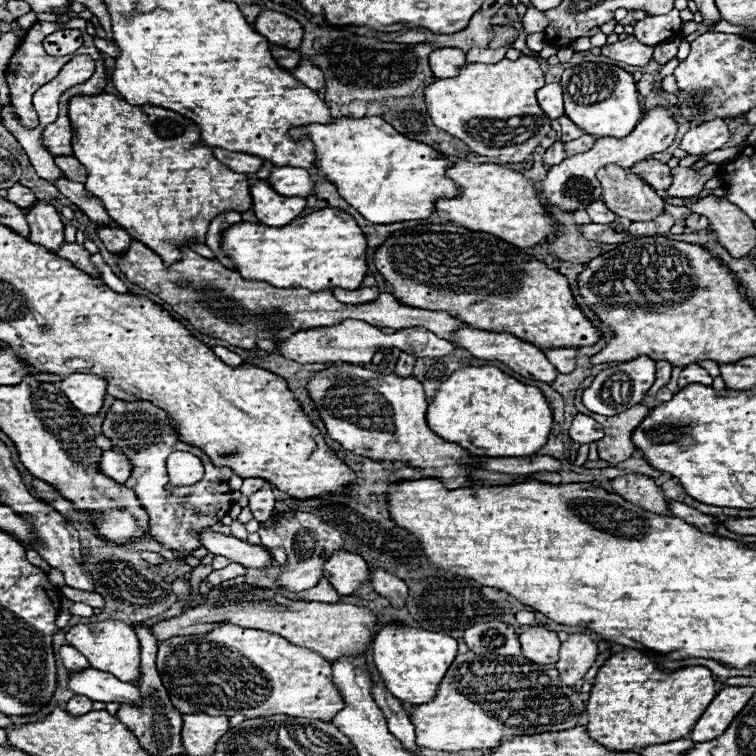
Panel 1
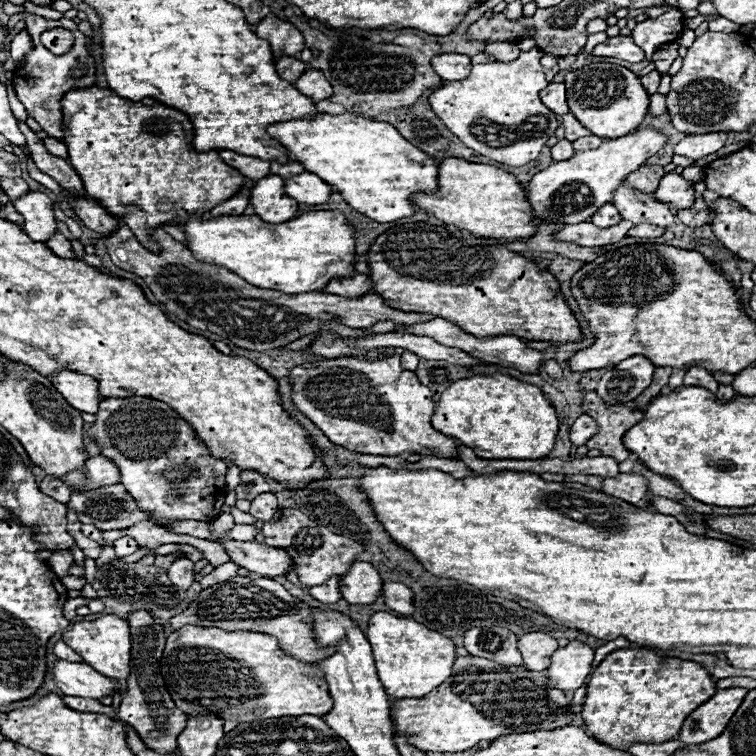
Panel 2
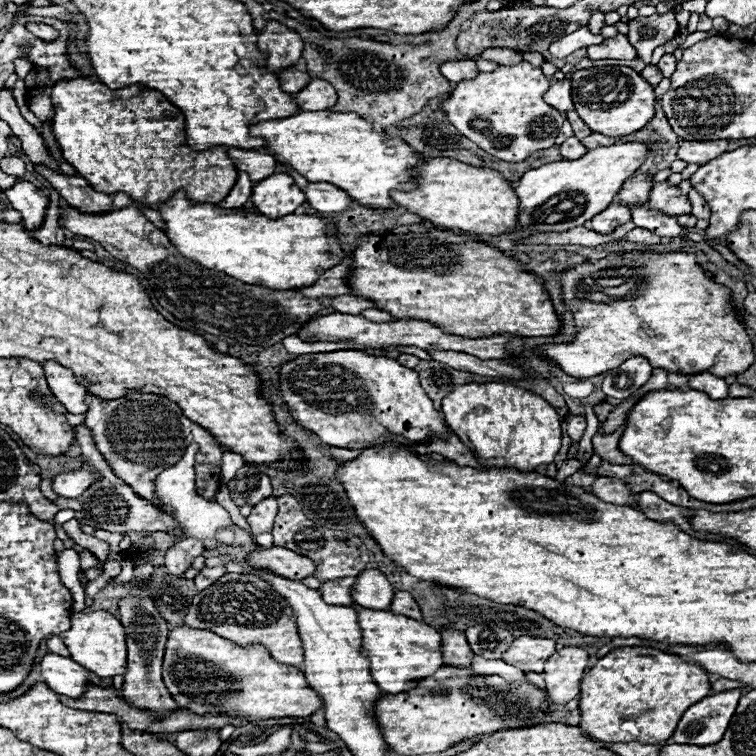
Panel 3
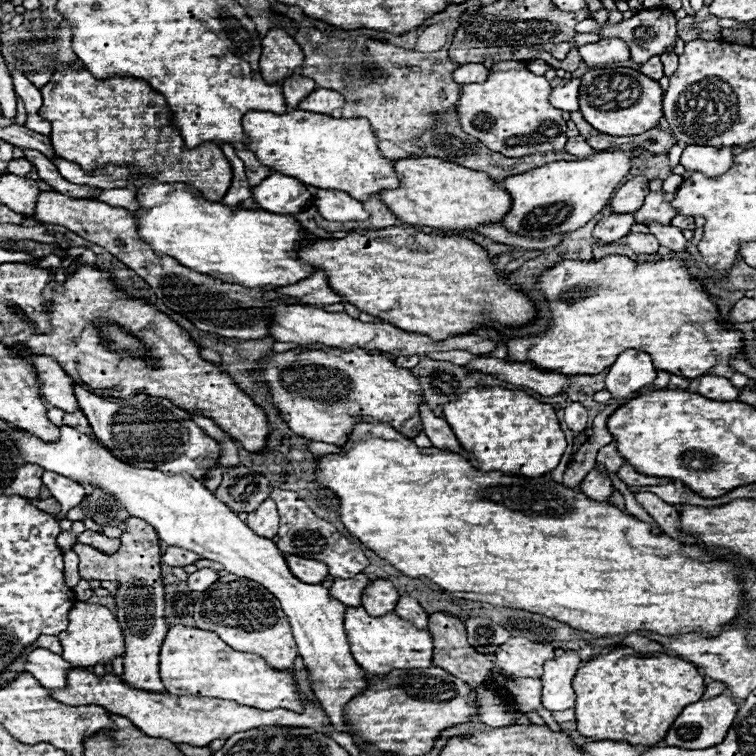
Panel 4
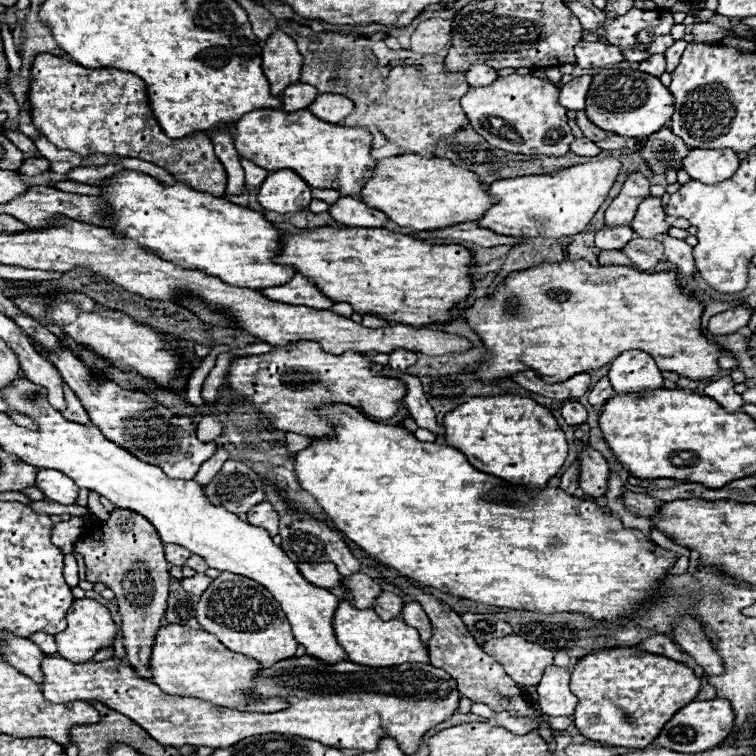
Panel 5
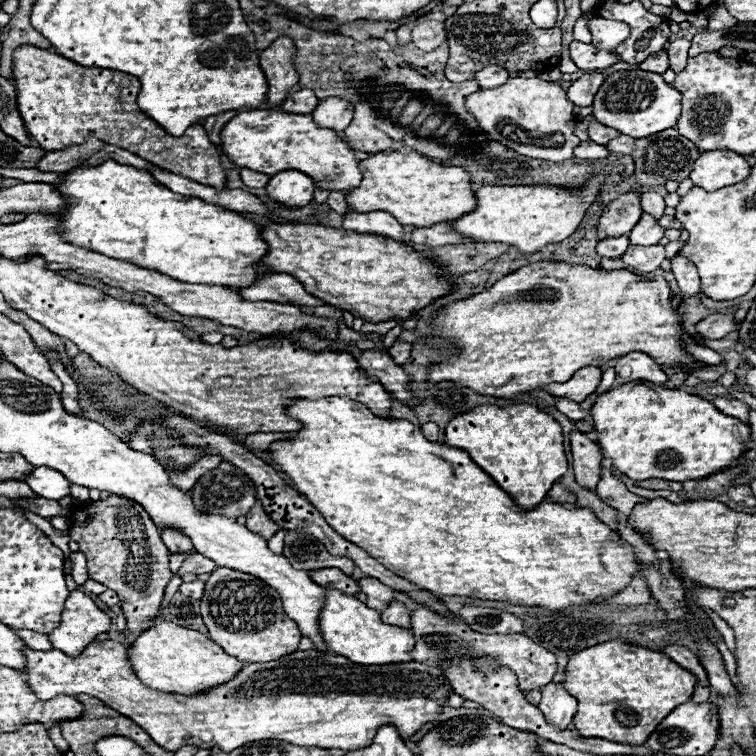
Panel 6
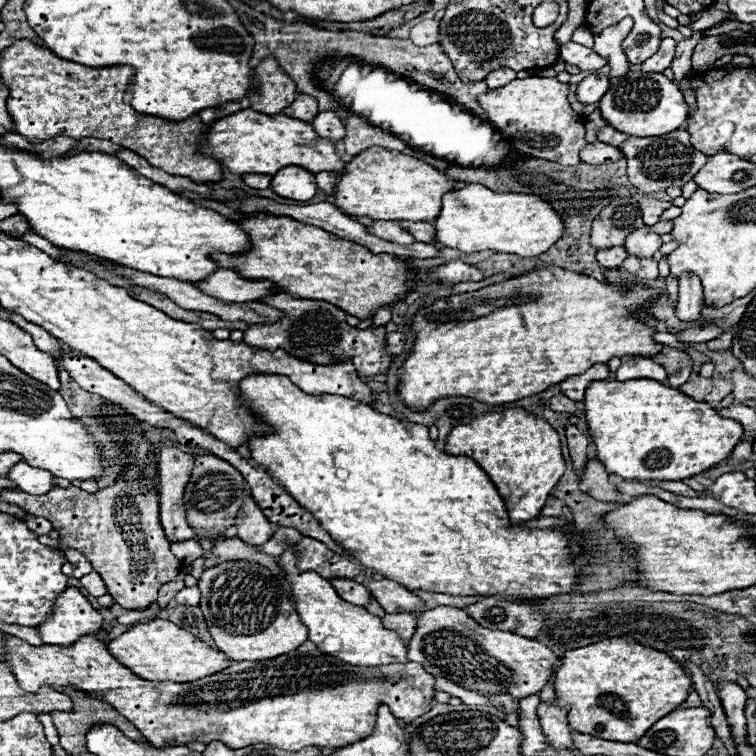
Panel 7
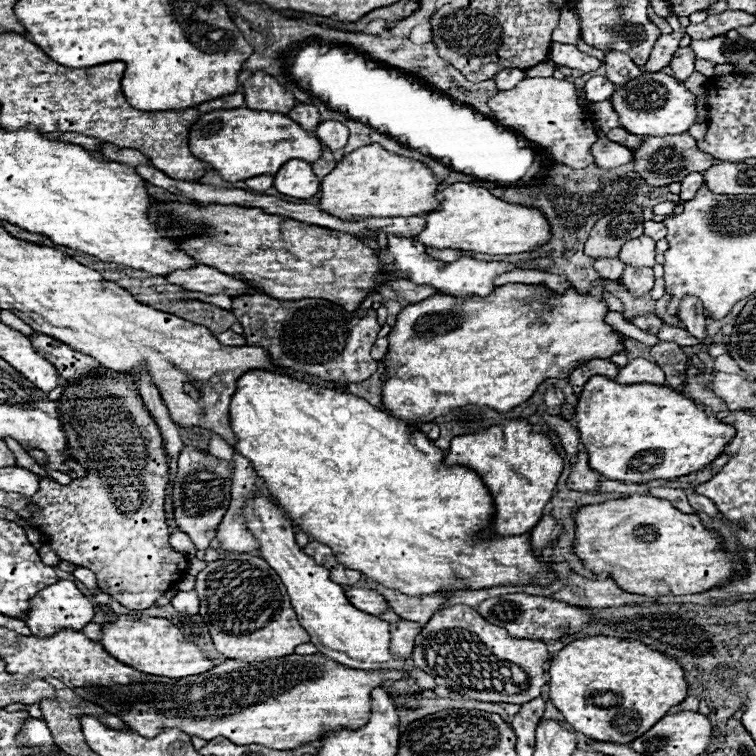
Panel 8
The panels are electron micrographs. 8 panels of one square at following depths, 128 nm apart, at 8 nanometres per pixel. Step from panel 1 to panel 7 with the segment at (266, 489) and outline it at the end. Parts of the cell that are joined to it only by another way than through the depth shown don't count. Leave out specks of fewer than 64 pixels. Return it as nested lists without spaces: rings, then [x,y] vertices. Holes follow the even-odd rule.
[[[248,496],[244,498],[244,506],[236,518],[238,526],[238,538],[242,538],[248,544],[262,546],[272,538],[272,524],[264,518],[262,510],[254,504],[254,500]]]

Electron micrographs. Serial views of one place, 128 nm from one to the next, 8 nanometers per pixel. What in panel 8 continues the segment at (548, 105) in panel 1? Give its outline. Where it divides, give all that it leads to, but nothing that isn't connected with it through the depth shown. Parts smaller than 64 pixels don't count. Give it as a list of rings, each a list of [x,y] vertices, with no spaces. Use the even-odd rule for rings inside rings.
[[[594,76],[586,82],[584,86],[584,94],[588,102],[604,102],[614,94],[614,84],[608,82],[604,76]]]

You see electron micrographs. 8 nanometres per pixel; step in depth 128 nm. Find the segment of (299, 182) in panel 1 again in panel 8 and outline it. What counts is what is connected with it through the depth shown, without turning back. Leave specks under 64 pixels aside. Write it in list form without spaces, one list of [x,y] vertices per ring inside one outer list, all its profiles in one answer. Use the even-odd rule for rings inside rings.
[[[386,234],[388,236],[388,244],[394,256],[394,270],[406,274],[408,280],[412,280],[414,284],[428,284],[434,286],[436,290],[440,290],[442,294],[450,294],[450,296],[488,296],[494,290],[492,280],[504,272],[514,270],[516,266],[506,264],[506,262],[482,262],[482,260],[474,260],[474,258],[460,258],[460,262],[436,262],[434,258],[428,258],[428,254],[424,252],[424,246],[420,242],[414,242],[412,238],[404,238],[398,234]]]

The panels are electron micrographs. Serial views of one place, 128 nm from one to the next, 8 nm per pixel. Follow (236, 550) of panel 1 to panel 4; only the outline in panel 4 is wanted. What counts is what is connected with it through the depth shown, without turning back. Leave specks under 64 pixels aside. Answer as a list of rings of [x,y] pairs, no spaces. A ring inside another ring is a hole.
[[[284,554],[284,560],[286,560],[290,572],[292,572],[300,582],[320,584],[322,580],[328,578],[328,566],[324,566],[322,562],[308,560],[308,558],[300,558],[300,556],[294,556],[294,554]]]

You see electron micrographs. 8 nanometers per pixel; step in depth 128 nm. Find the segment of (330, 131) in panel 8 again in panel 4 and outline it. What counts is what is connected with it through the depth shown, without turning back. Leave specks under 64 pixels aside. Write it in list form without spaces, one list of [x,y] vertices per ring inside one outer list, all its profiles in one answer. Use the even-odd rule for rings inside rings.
[[[316,88],[312,94],[308,94],[304,100],[300,100],[298,108],[316,112],[316,114],[332,114],[336,108],[342,108],[344,98],[328,88]]]

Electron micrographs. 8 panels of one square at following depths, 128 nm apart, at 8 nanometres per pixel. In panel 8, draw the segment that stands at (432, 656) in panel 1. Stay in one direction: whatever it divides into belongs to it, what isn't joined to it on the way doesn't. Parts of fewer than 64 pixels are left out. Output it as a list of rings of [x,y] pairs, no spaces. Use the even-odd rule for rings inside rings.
[[[256,496],[244,506],[244,516],[248,520],[250,532],[260,542],[260,556],[278,572],[284,586],[288,588],[288,596],[292,606],[298,614],[298,622],[310,634],[310,642],[330,656],[332,660],[356,668],[356,670],[388,670],[388,668],[404,668],[406,660],[396,658],[390,652],[390,630],[388,622],[380,620],[378,616],[366,614],[354,608],[340,584],[330,580],[330,572],[304,554],[304,550],[294,540],[294,526],[292,522],[278,510],[276,504],[270,502],[266,496]],[[390,662],[390,666],[382,666]]]

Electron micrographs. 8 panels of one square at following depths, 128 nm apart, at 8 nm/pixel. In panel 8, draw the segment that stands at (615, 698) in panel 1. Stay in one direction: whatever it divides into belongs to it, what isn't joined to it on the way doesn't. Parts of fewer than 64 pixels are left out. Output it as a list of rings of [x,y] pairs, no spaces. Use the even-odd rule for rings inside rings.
[[[594,636],[594,638],[584,638],[570,642],[564,646],[552,660],[550,660],[550,700],[552,704],[564,714],[566,722],[576,730],[582,732],[588,738],[604,740],[604,742],[632,742],[640,738],[648,728],[652,728],[660,718],[668,714],[668,710],[680,702],[686,700],[686,690],[688,684],[684,680],[684,670],[680,664],[662,652],[650,650],[642,642],[630,642],[630,640],[620,640],[612,636]],[[612,692],[618,698],[616,706],[596,706],[594,698],[600,694]]]

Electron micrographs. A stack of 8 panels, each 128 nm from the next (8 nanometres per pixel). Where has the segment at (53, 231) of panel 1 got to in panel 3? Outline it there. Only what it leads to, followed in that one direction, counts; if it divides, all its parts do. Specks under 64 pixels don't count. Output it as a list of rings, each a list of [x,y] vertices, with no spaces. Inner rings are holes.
[[[20,180],[16,186],[12,186],[12,190],[6,190],[6,196],[14,210],[22,212],[26,230],[38,230],[42,226],[50,198],[44,196],[34,184]]]

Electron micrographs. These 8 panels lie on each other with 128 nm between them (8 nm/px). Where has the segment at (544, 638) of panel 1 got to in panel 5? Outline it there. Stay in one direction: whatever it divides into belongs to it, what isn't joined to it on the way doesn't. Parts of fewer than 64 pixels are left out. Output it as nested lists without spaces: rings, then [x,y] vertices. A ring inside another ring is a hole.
[[[504,636],[496,642],[484,644],[484,650],[506,668],[506,674],[520,686],[536,686],[544,668],[552,664],[554,652],[538,644],[526,642],[522,636]]]

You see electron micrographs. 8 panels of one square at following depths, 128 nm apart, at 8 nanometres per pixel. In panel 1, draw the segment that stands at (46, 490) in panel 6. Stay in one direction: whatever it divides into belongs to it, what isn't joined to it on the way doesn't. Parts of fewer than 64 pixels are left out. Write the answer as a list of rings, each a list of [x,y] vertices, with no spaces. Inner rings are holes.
[[[108,450],[102,454],[100,470],[116,482],[126,482],[132,474],[132,462],[128,462],[128,456],[114,452],[114,450]]]

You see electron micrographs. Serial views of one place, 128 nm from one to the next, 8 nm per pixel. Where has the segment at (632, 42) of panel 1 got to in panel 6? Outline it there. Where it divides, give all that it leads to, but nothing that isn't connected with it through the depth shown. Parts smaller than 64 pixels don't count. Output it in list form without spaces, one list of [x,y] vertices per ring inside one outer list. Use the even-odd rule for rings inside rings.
[[[576,40],[570,44],[570,58],[576,62],[580,70],[600,70],[600,68],[608,68],[620,62],[620,58],[614,52],[598,50],[592,44],[576,42]]]

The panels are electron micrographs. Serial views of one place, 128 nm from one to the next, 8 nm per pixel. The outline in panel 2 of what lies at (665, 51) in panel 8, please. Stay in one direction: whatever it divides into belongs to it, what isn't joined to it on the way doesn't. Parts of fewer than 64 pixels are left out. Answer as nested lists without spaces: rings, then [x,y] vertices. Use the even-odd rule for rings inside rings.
[[[650,72],[646,76],[642,76],[642,86],[646,88],[648,94],[654,94],[658,90],[658,84],[660,84],[660,72]]]

